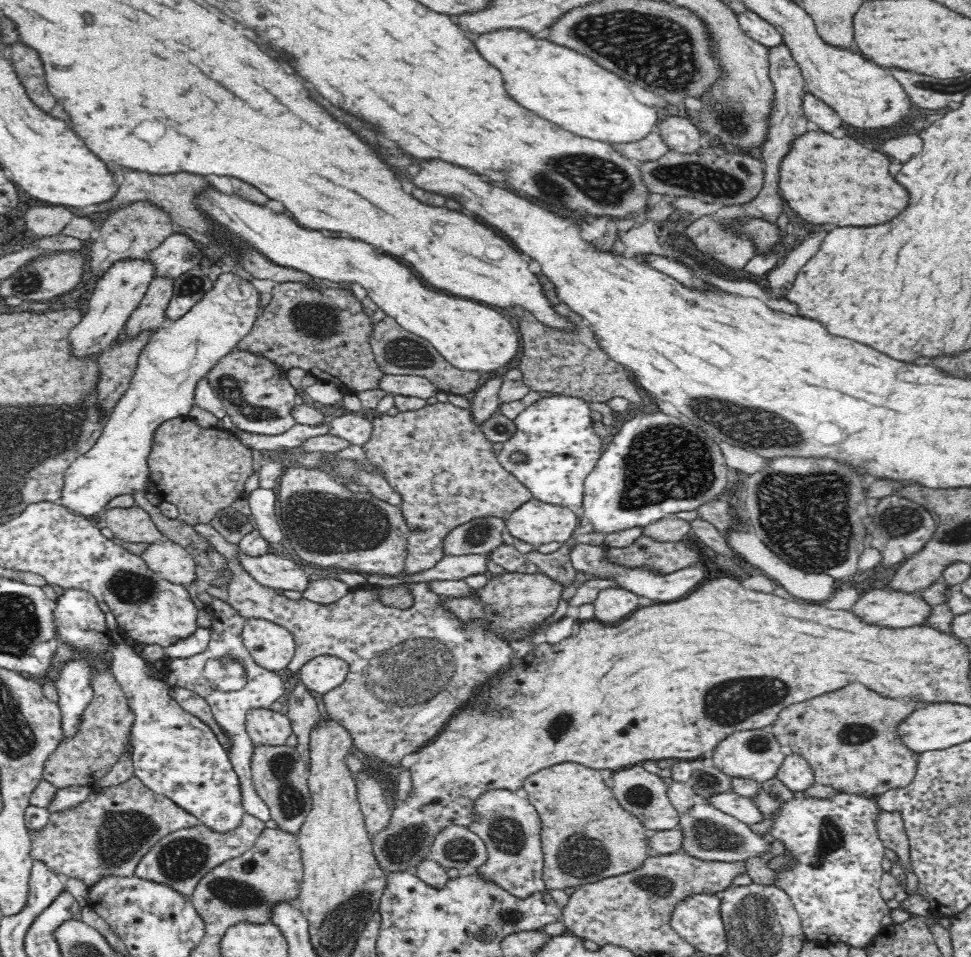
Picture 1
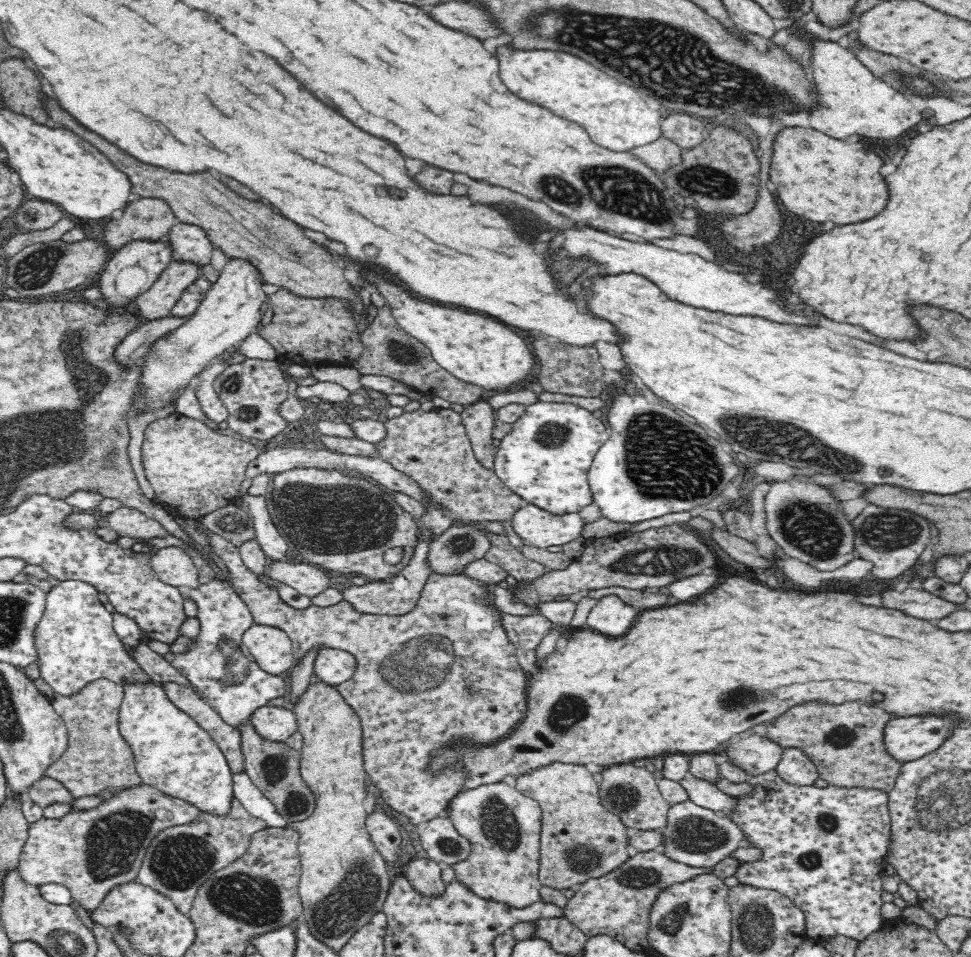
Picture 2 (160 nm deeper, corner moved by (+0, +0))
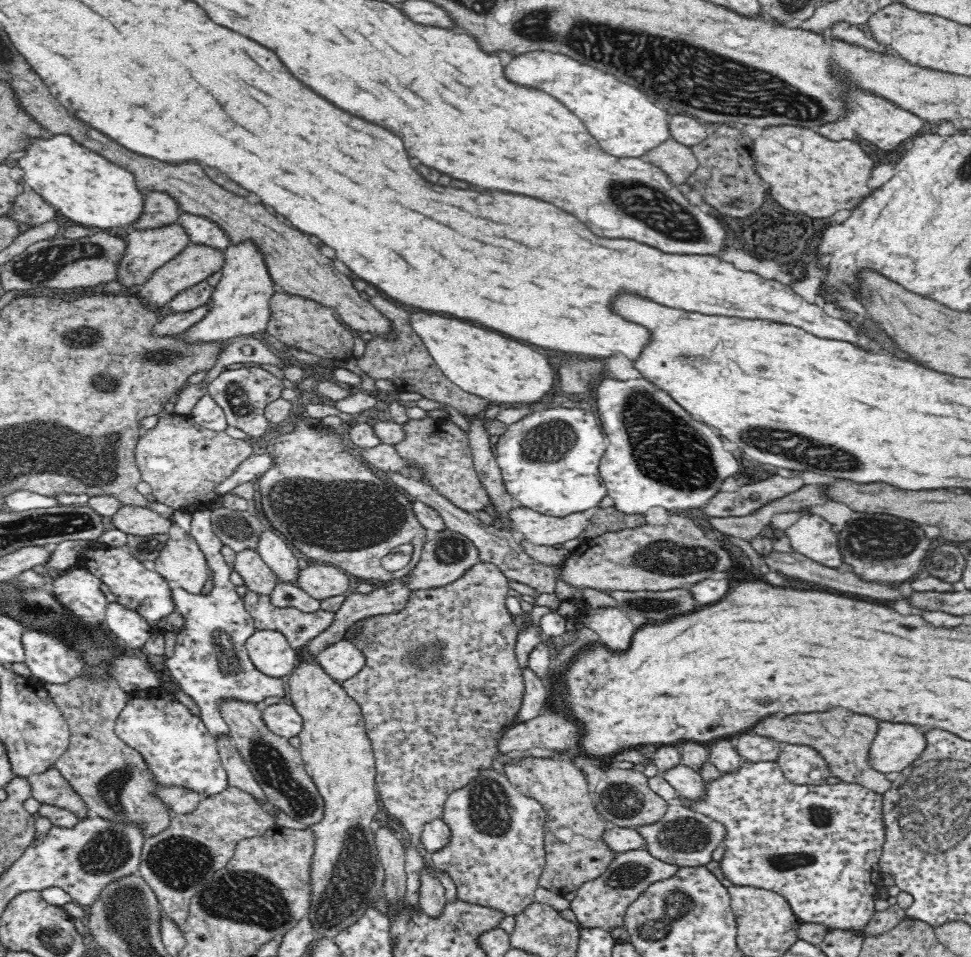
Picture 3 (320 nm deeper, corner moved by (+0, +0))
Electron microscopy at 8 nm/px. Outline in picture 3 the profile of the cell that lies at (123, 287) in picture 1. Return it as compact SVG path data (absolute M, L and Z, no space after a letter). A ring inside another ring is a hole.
M177 222L156 228L146 228L146 230L134 229L126 237L126 240L125 257L120 261L117 270L117 281L124 284L125 288L137 287L139 284L143 285L156 269L164 266L166 262L172 260L188 245L192 244L186 229L182 228Z

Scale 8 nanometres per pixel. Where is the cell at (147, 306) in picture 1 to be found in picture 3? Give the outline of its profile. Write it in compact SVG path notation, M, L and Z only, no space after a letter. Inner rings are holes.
M190 244L180 254L176 255L172 260L169 260L156 269L147 281L141 285L138 296L154 308L164 306L170 302L180 290L190 288L199 282L206 281L214 272L218 272L223 267L225 255L222 250L206 246L205 244Z

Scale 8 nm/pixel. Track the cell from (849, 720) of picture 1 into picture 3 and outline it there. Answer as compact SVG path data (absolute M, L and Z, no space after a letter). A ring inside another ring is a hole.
M834 708L830 712L791 713L782 718L764 718L750 728L754 735L773 738L783 744L803 743L814 746L826 759L831 776L840 778L843 782L862 785L881 795L891 785L886 776L868 765L868 754L874 736L878 730L878 720L870 716L860 716L844 708Z

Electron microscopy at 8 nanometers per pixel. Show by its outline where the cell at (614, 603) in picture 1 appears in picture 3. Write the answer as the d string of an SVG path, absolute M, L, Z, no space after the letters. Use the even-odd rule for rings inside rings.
M616 607L588 608L582 614L585 626L598 633L599 644L611 652L624 654L636 632L636 626L628 619L628 614Z

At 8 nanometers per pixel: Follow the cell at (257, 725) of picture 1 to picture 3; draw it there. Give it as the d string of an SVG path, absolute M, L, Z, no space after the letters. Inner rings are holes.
M279 703L269 706L262 706L262 718L265 725L278 736L284 738L294 738L302 732L303 718L292 704Z

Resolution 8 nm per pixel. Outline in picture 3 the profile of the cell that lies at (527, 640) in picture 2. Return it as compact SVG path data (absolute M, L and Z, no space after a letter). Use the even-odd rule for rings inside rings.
M523 671L525 693L523 694L520 708L516 712L514 725L535 719L547 705L549 699L549 684L545 680L536 677L534 672Z

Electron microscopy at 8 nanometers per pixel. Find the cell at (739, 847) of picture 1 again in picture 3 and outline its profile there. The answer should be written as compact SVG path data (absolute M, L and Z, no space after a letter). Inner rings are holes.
M669 803L664 816L654 824L633 827L644 838L644 849L654 858L677 867L699 867L712 860L712 852L724 838L724 825L686 806Z

